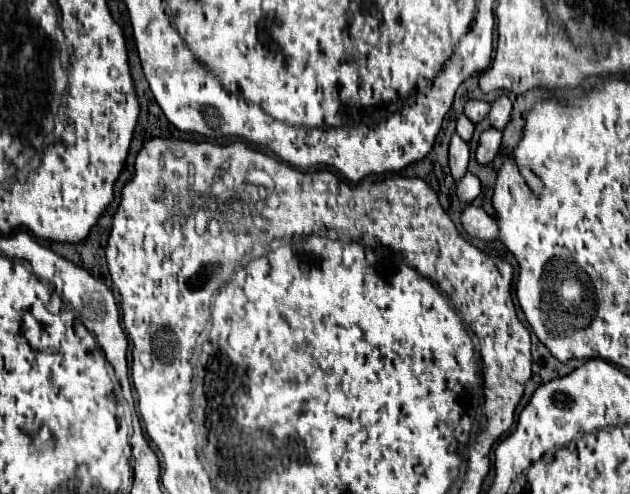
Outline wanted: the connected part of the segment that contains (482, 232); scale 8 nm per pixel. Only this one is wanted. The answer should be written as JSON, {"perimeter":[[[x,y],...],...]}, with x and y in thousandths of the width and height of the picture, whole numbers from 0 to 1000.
{"perimeter":[[[741,417],[732,433],[732,453],[735,453],[735,466],[751,482],[760,482],[760,486],[786,486],[789,482],[786,441],[773,437],[767,421]]]}

